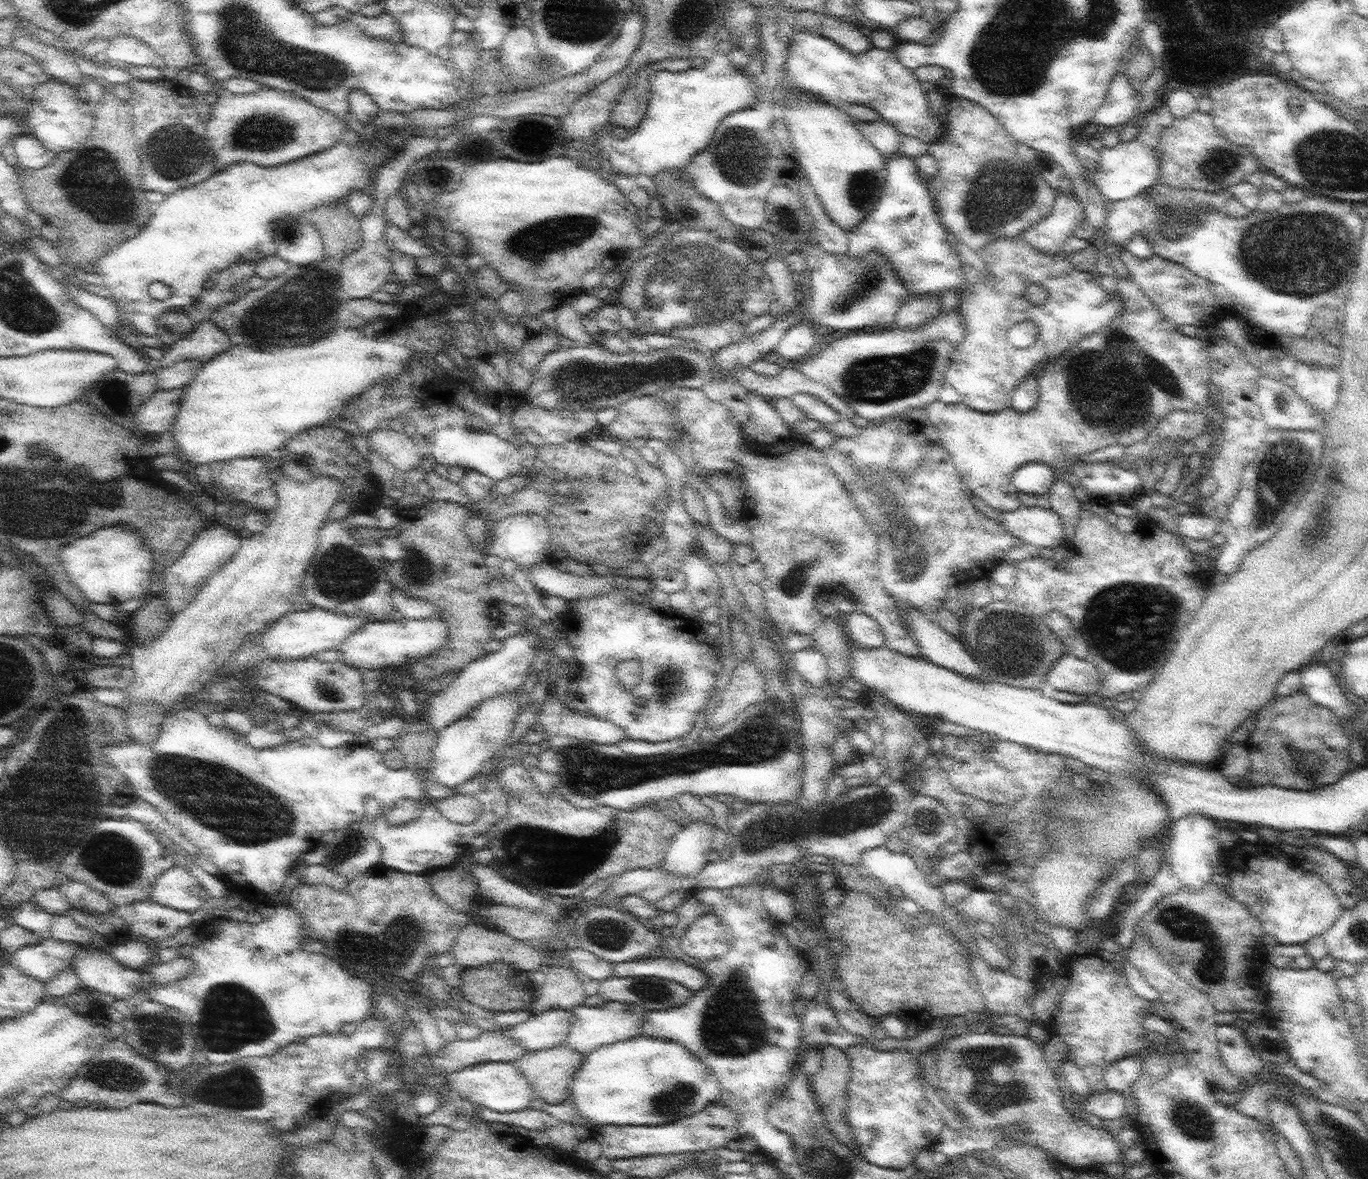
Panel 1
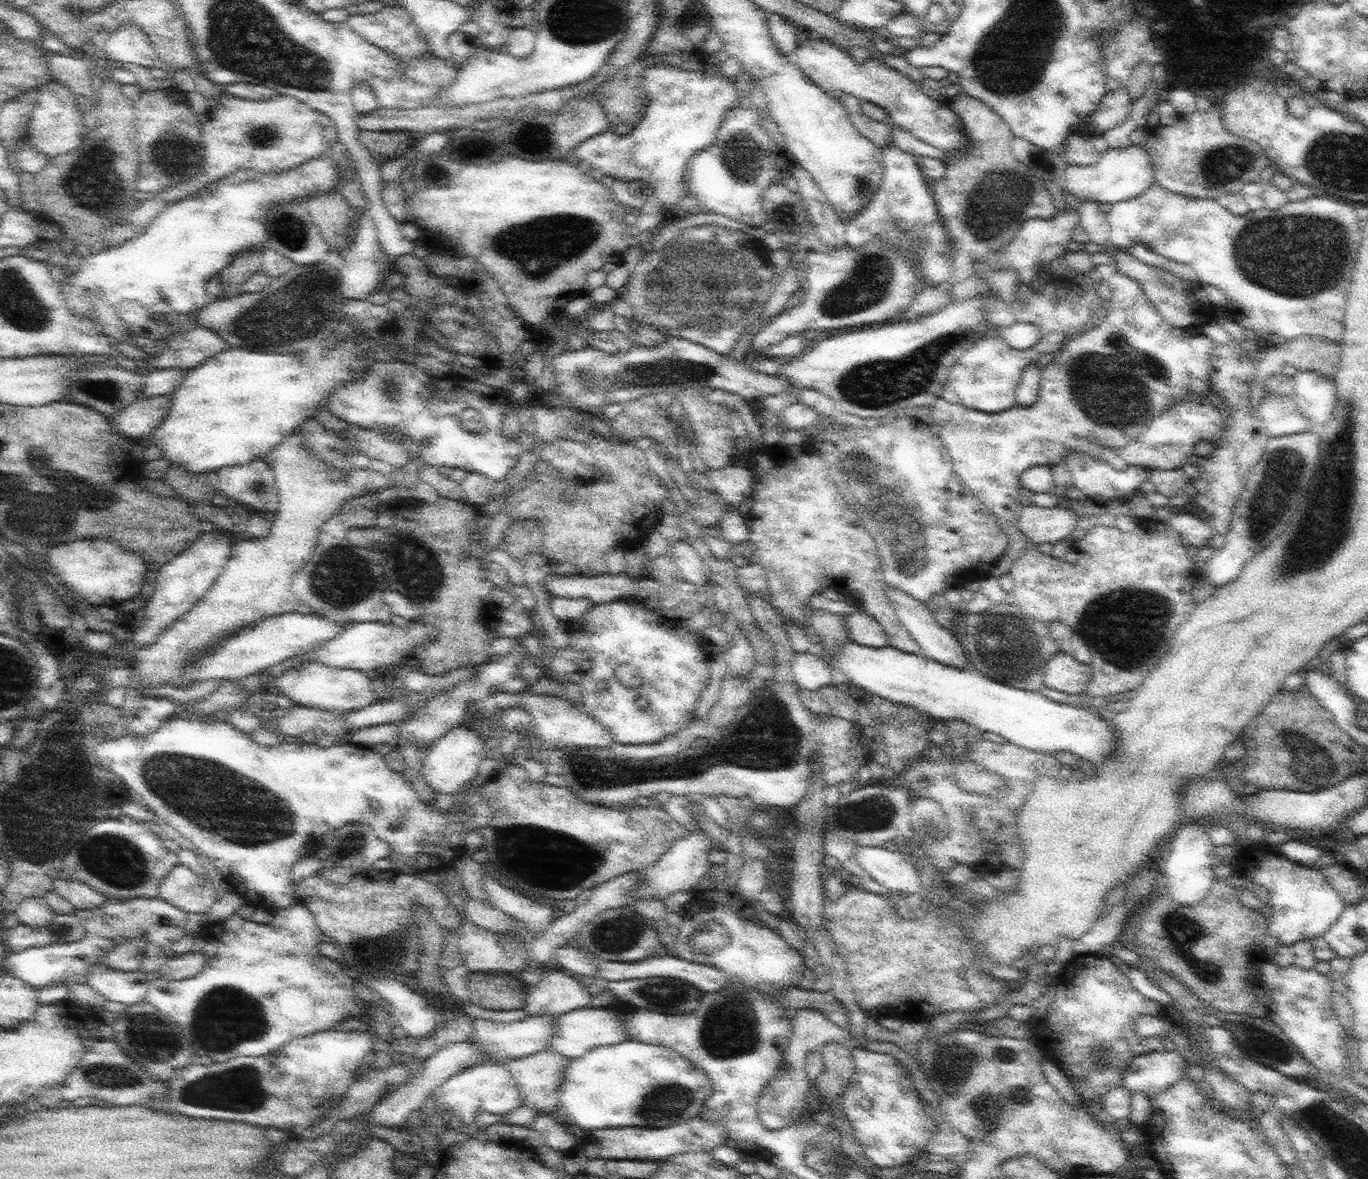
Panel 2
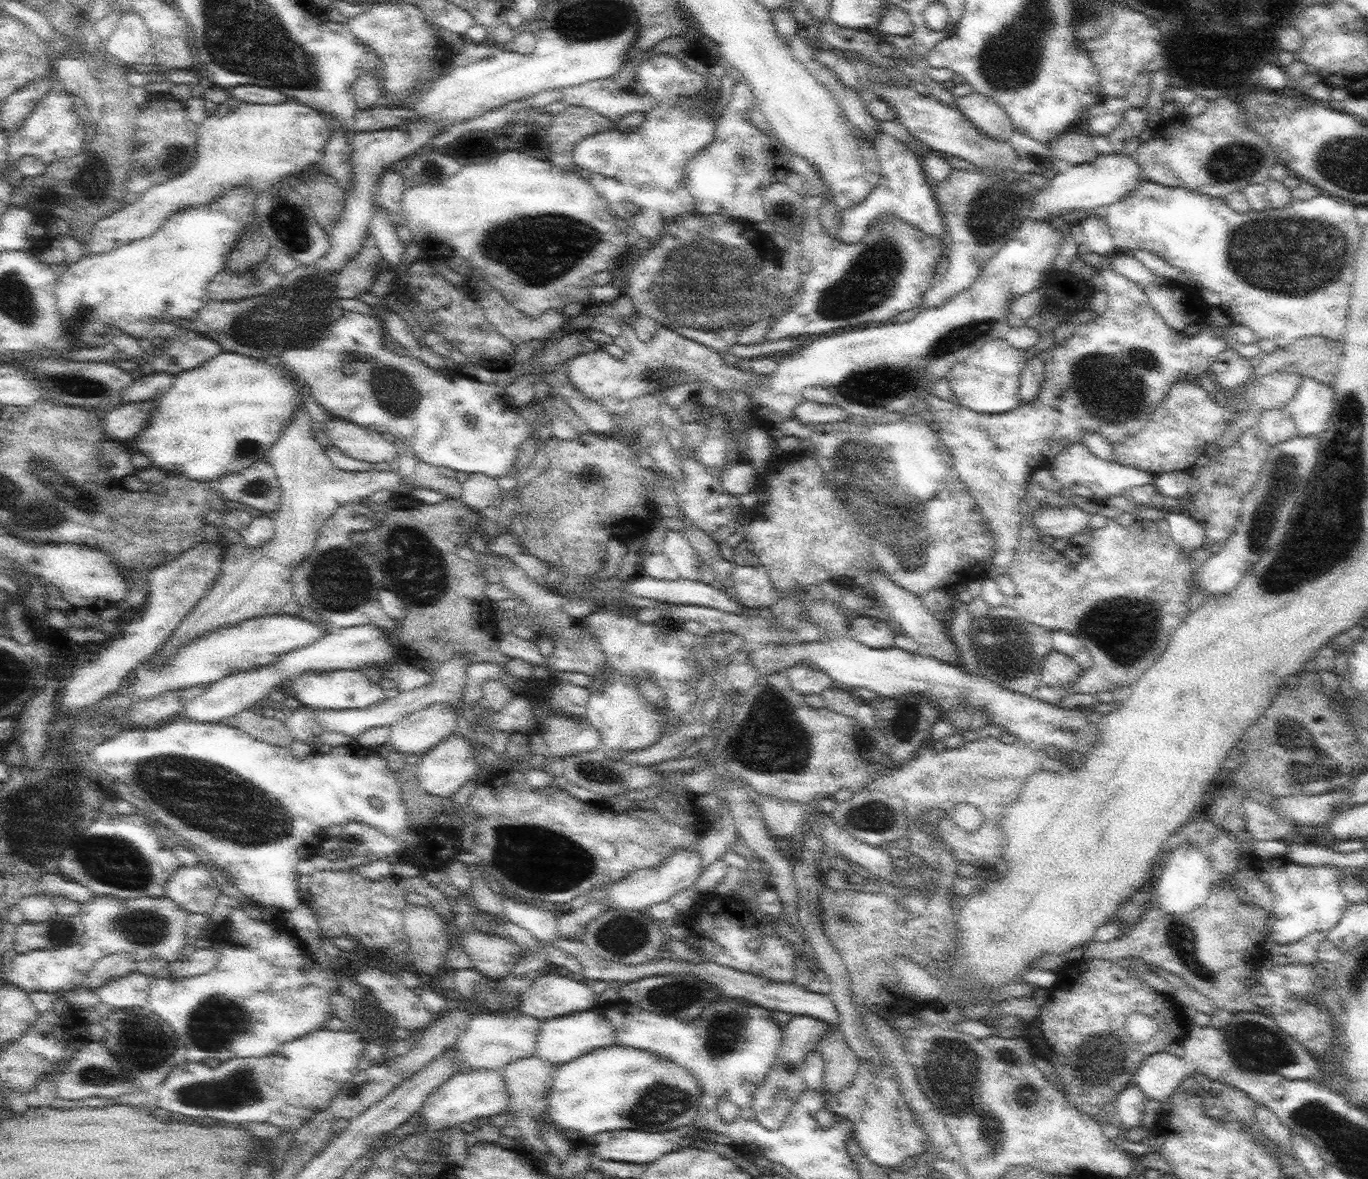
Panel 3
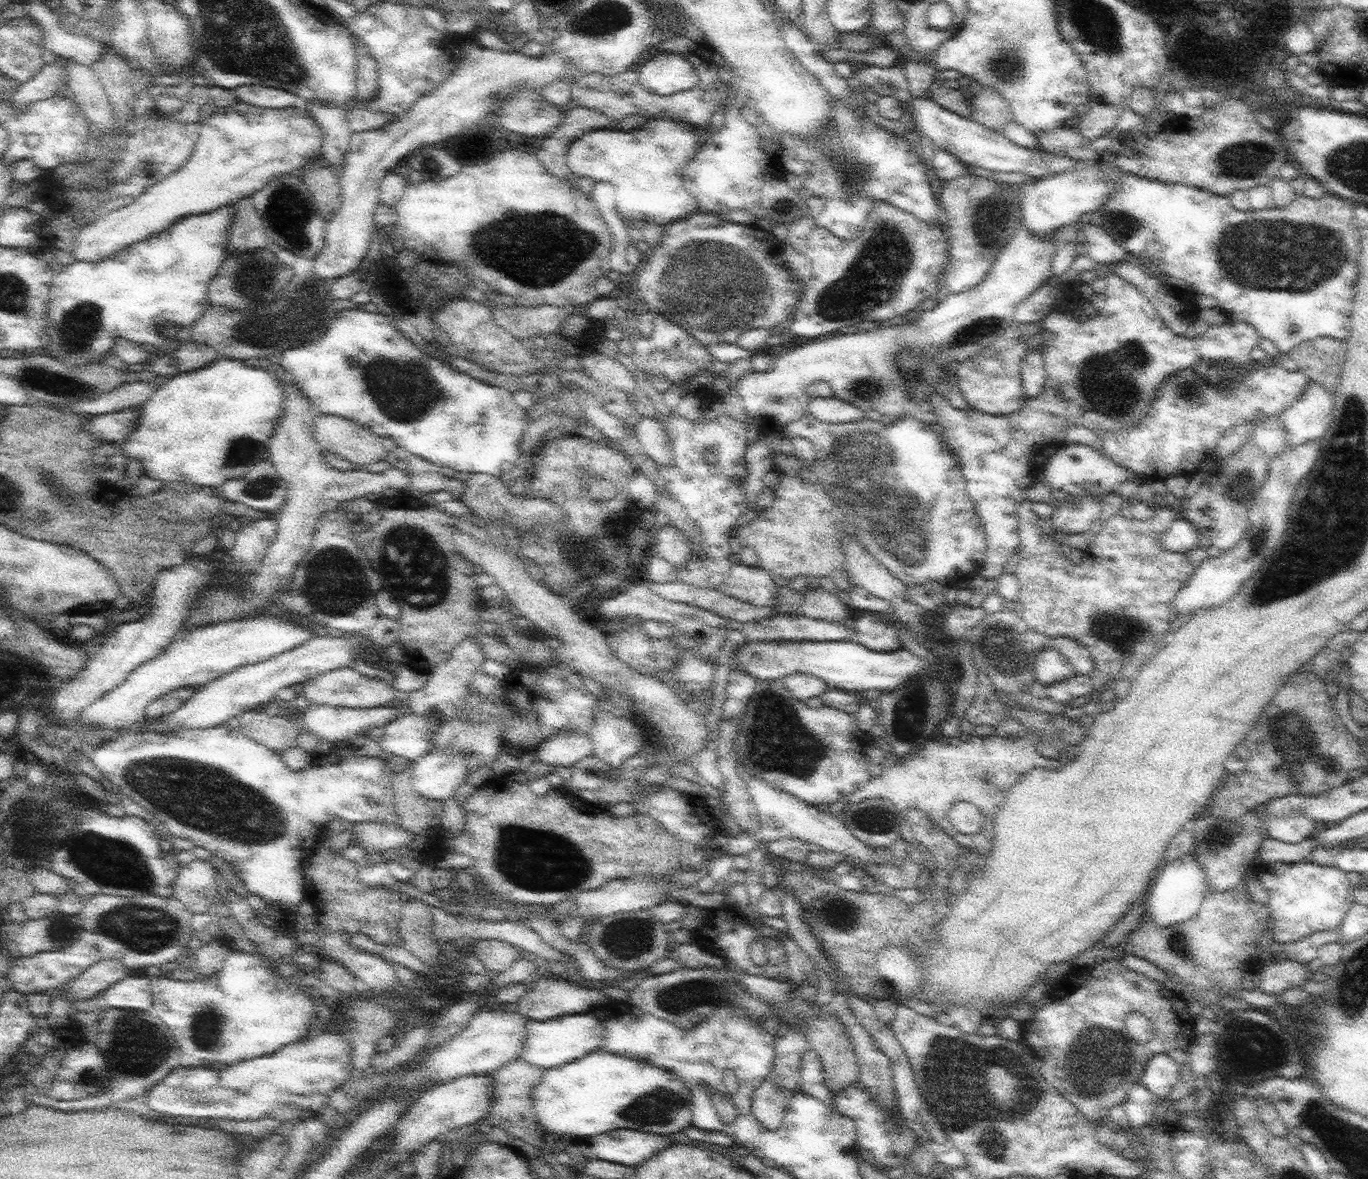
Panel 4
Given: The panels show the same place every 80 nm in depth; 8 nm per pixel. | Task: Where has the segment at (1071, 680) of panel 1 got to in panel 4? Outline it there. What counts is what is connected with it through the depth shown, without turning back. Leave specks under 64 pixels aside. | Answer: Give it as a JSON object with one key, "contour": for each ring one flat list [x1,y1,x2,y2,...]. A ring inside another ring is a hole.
{"contour":[[1052,645,1036,655,1034,674,1036,682,1045,686,1056,685,1076,676,1074,667]]}

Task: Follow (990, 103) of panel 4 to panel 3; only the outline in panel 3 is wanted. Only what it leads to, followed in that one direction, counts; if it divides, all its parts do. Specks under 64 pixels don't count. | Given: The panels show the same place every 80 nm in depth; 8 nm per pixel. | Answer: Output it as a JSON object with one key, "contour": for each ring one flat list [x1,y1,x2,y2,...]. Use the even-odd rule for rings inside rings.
{"contour":[[973,93,958,97,956,107,966,118,972,120,976,129,996,141,1011,141,1014,126,1006,111,992,97]]}

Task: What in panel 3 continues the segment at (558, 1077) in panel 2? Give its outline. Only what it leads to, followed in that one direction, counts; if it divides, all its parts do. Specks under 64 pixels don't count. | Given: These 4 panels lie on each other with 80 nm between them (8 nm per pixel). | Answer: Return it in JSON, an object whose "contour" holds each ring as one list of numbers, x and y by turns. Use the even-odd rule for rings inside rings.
{"contour":[[533,1055,510,1062,510,1065,502,1071,504,1080,506,1080,506,1090,510,1096,508,1109,505,1112,513,1114,510,1116,514,1118,512,1122,508,1122,508,1126,516,1126,520,1130,520,1139,532,1146,536,1155,546,1153,548,1150,540,1128,547,1121,548,1089,554,1081,554,1071,558,1068,559,1066,556,1064,550,1064,550,1062,546,1062,546,1059,536,1058]]}

